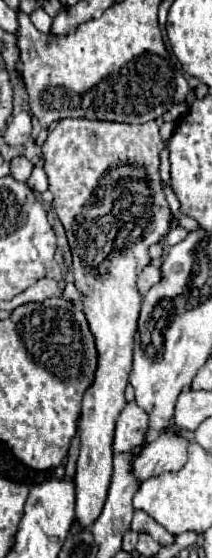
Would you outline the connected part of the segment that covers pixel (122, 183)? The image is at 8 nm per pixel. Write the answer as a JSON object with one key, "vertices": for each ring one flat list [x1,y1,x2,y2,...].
{"vertices":[[63,118,57,122,55,130,47,136,41,146,45,158,45,172,49,176,49,190,53,192,55,212,67,230,67,240,73,252,75,286,81,292,83,312,89,320,91,332,95,336,99,352,99,368,95,374,95,384,83,396,83,408,79,418,79,458,77,458,77,520,81,526,91,526,95,516,103,510,107,488,113,476,113,430,119,412,125,408,125,386,129,382,131,360,133,360,133,336,139,318,141,294,137,292,137,276,149,264,149,246,163,240,171,230,171,210,165,200,159,176,159,152,165,142,161,142,159,126,155,120,145,124,123,124,107,120,87,120,87,118]]}

